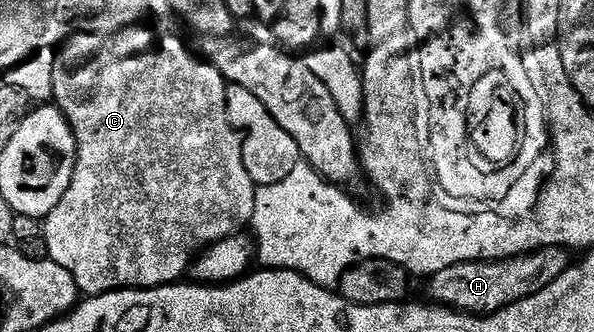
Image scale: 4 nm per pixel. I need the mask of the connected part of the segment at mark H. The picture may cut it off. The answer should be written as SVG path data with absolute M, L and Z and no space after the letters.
M549 247L525 252L523 257L506 257L502 261L463 261L446 271L438 271L427 278L428 293L433 302L445 309L456 309L460 313L487 315L510 307L538 291L550 287L558 275L562 275L570 264L569 250Z

